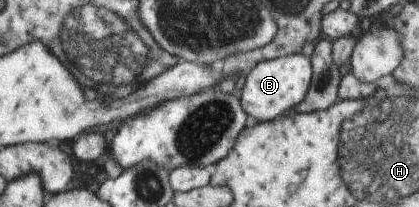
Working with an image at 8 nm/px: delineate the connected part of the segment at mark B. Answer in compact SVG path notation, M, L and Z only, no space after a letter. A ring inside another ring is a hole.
M302 51L271 60L262 60L247 74L242 87L241 105L257 122L275 120L292 110L307 97L314 78L314 66Z

